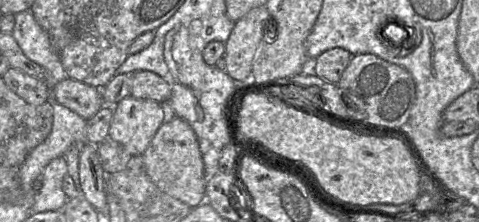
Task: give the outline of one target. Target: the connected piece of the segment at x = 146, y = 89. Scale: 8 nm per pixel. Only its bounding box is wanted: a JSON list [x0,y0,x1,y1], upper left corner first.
[130,71,171,104]

